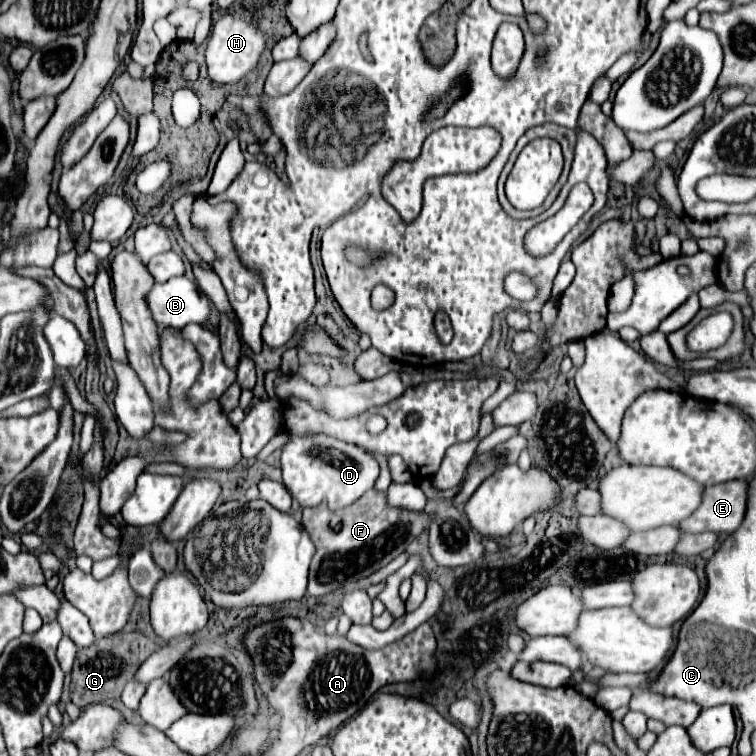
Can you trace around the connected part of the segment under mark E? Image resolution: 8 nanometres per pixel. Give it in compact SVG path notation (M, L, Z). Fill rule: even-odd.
M731 480L707 486L699 508L679 522L681 532L725 532L731 534L739 528L747 506L747 482Z

